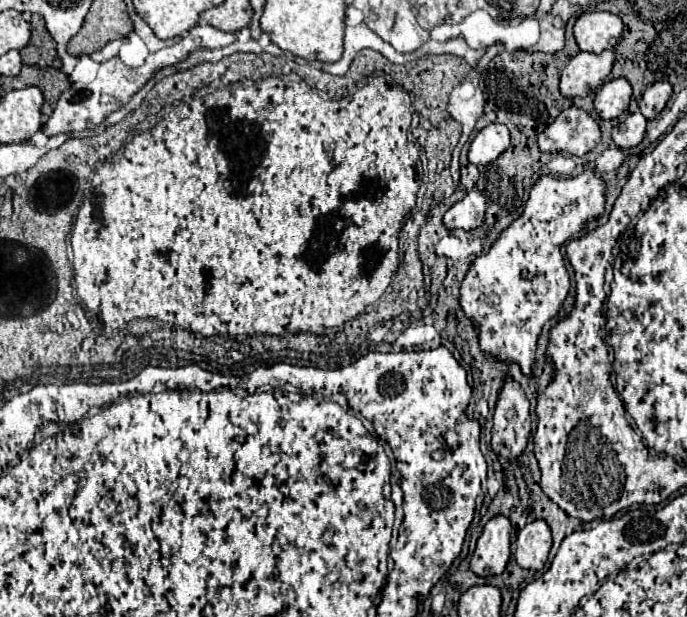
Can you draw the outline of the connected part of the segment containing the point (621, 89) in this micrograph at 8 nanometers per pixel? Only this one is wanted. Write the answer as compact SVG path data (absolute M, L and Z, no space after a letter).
M625 78L605 82L595 94L595 110L603 120L613 120L629 108L631 84Z

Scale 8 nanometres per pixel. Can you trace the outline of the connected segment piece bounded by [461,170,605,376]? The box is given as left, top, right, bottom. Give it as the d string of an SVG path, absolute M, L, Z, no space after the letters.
M583 172L577 178L553 178L541 176L533 186L525 212L501 232L497 242L485 256L477 256L461 284L461 308L473 318L481 330L479 346L483 352L497 356L499 360L519 362L523 374L531 376L535 368L535 346L543 324L553 318L569 292L569 274L563 264L561 246L583 230L587 220L597 218L605 208L605 184L593 172Z

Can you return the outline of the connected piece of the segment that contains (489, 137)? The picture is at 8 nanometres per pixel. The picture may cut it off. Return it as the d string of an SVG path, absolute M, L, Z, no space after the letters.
M503 124L485 126L471 142L469 162L475 166L487 166L495 162L509 148L509 130Z

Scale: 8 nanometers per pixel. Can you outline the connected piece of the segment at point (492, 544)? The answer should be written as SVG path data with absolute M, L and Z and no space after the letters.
M497 514L485 526L471 556L471 570L479 576L501 574L511 556L511 522Z

